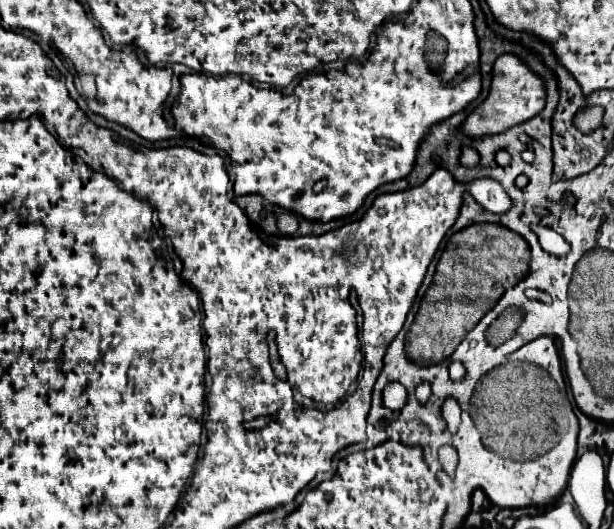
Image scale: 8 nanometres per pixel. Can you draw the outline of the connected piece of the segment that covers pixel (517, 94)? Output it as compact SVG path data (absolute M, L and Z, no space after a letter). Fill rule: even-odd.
M504 54L496 60L494 72L492 72L492 86L488 98L476 106L470 116L462 124L462 134L466 134L470 140L488 136L488 134L500 134L510 130L512 126L518 126L530 118L534 118L546 104L546 92L542 80L532 74L520 58L514 54ZM510 66L510 68L506 68Z

